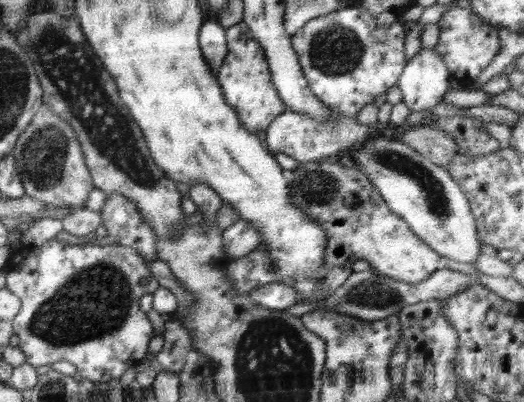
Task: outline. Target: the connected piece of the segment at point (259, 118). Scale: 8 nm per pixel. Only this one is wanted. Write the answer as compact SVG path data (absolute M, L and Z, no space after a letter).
M241 21L228 27L225 30L225 37L227 52L222 60L220 71L216 75L217 80L222 86L226 102L236 110L240 122L250 132L258 135L261 131L266 131L270 122L287 109L286 105L278 98L275 85L272 83L266 54L264 54L260 43L252 37L247 23Z

